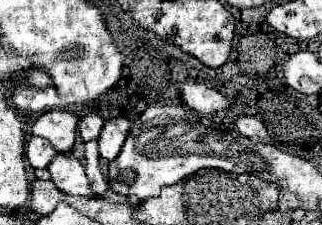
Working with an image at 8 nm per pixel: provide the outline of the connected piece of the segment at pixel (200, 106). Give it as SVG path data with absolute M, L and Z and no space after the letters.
M191 77L181 81L181 97L191 109L201 113L215 113L229 107L229 101L225 95L221 95L217 89L197 83Z

